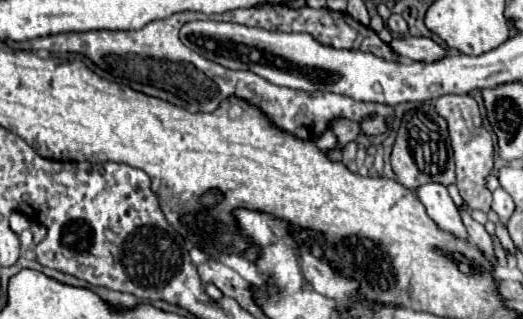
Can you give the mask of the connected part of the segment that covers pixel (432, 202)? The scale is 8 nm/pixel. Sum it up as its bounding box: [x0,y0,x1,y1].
[417,184,469,240]

